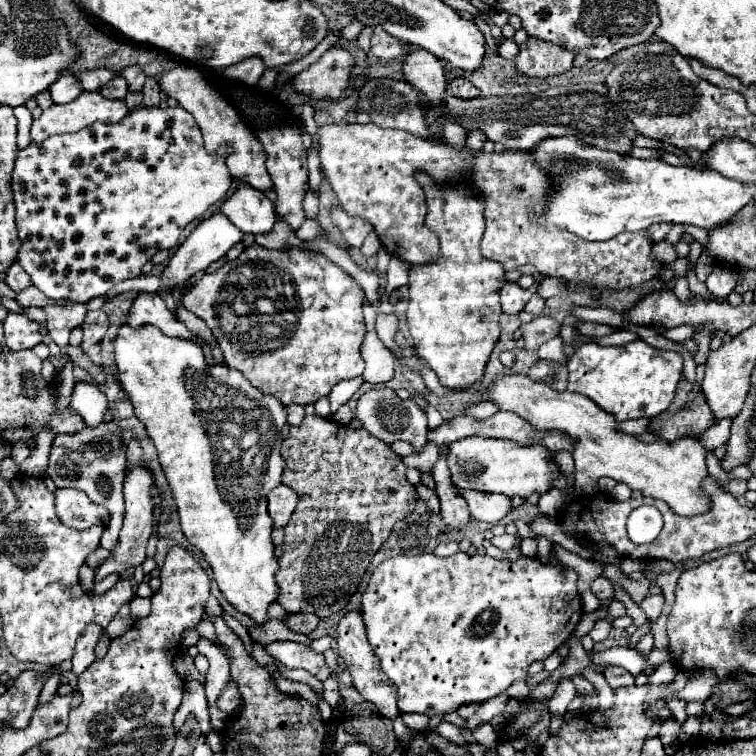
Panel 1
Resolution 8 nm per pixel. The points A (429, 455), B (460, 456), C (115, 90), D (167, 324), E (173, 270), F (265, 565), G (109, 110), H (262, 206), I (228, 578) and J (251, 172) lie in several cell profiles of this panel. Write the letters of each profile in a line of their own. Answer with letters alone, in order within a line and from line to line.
A
B
C
D
E
F I
G
H
J

